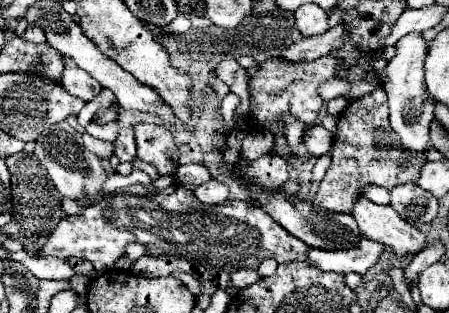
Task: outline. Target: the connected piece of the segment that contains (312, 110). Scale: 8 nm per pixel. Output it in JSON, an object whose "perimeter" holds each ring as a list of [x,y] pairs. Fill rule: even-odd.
{"perimeter":[[[330,53],[326,57],[318,57],[316,61],[284,61],[284,57],[272,57],[268,61],[262,63],[262,67],[256,71],[256,75],[250,77],[248,81],[248,89],[250,89],[250,115],[244,121],[244,125],[248,129],[258,127],[258,129],[266,129],[274,135],[274,147],[280,151],[282,159],[288,165],[296,165],[300,161],[298,155],[294,155],[290,151],[290,145],[286,141],[286,125],[284,125],[284,117],[292,115],[296,119],[300,119],[306,127],[314,125],[324,101],[318,93],[320,85],[332,77],[336,77],[336,73],[340,73],[344,69],[344,61],[340,61],[338,57],[332,57]]]}

